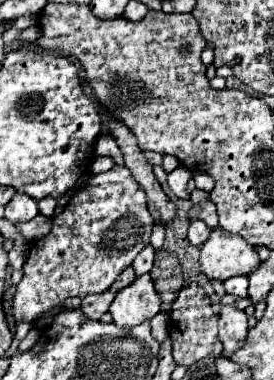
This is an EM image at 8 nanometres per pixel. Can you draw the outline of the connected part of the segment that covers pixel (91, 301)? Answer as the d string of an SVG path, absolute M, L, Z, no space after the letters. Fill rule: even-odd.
M105 291L101 295L87 295L83 299L83 305L81 305L81 311L89 317L89 319L99 319L103 313L109 311L109 305L111 301L115 299L115 293L113 291Z

